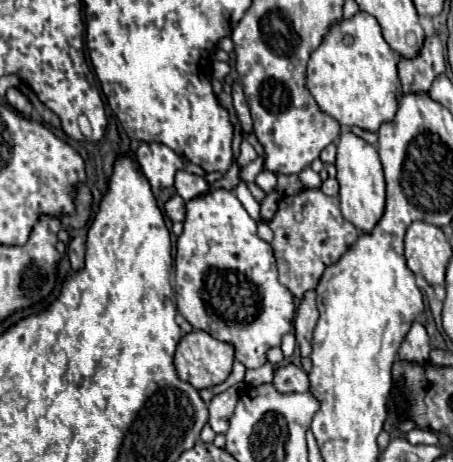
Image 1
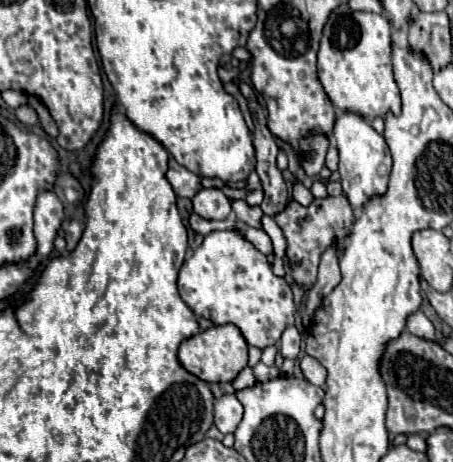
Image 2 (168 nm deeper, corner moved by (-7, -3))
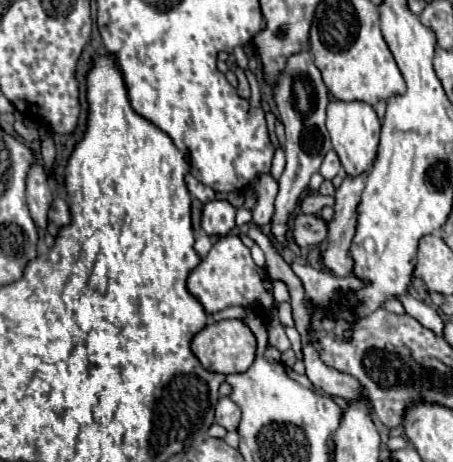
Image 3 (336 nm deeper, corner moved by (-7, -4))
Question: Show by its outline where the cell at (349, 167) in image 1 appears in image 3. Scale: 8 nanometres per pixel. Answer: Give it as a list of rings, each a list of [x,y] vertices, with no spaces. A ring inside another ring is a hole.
[[[329,101],[327,105],[327,131],[331,135],[333,149],[337,151],[345,173],[361,175],[369,171],[375,161],[377,145],[379,145],[379,129],[381,121],[375,109],[363,101]]]

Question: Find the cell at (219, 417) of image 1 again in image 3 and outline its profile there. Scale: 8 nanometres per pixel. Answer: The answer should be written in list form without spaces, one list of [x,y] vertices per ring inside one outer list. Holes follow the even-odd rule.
[[[221,397],[215,407],[215,423],[225,427],[227,431],[235,431],[239,421],[241,421],[241,409],[229,397]]]

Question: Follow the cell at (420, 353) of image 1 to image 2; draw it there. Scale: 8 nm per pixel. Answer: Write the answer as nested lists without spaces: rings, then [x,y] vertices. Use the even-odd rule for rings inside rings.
[[[417,310],[415,314],[409,316],[407,320],[407,330],[413,334],[413,336],[419,336],[423,340],[431,340],[431,342],[437,342],[437,336],[435,336],[435,328],[433,324],[427,320],[427,316]]]

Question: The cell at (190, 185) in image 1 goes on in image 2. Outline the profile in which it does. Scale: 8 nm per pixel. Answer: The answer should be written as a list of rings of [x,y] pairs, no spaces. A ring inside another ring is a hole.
[[[201,188],[191,202],[193,212],[207,220],[225,220],[231,212],[231,202],[219,188]]]

